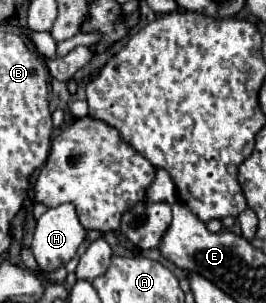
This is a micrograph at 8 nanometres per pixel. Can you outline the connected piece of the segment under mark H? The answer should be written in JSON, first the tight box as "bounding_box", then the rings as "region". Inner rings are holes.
{"bounding_box":[32,205,86,273],"region":[[[58,205],[48,209],[36,223],[32,253],[42,273],[52,273],[66,265],[84,241],[86,231],[76,217],[74,205]]]}

